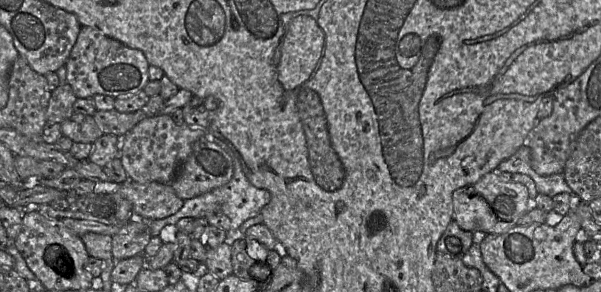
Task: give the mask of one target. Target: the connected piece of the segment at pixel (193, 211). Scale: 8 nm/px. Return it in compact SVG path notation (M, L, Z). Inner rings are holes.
M235 158L233 162L233 167L234 173L228 183L199 196L184 200L183 206L175 214L157 220L143 219L143 221L150 228L151 236L158 236L165 226L176 225L177 222L182 218L205 218L206 215L213 213L222 213L230 219L230 229L226 231L227 238L225 240L225 243L231 246L232 240L238 237L245 236L245 234L238 232L238 228L247 219L258 215L261 212L261 209L270 201L271 195L269 191L261 188L256 188L248 181L247 177L243 172L240 162Z

